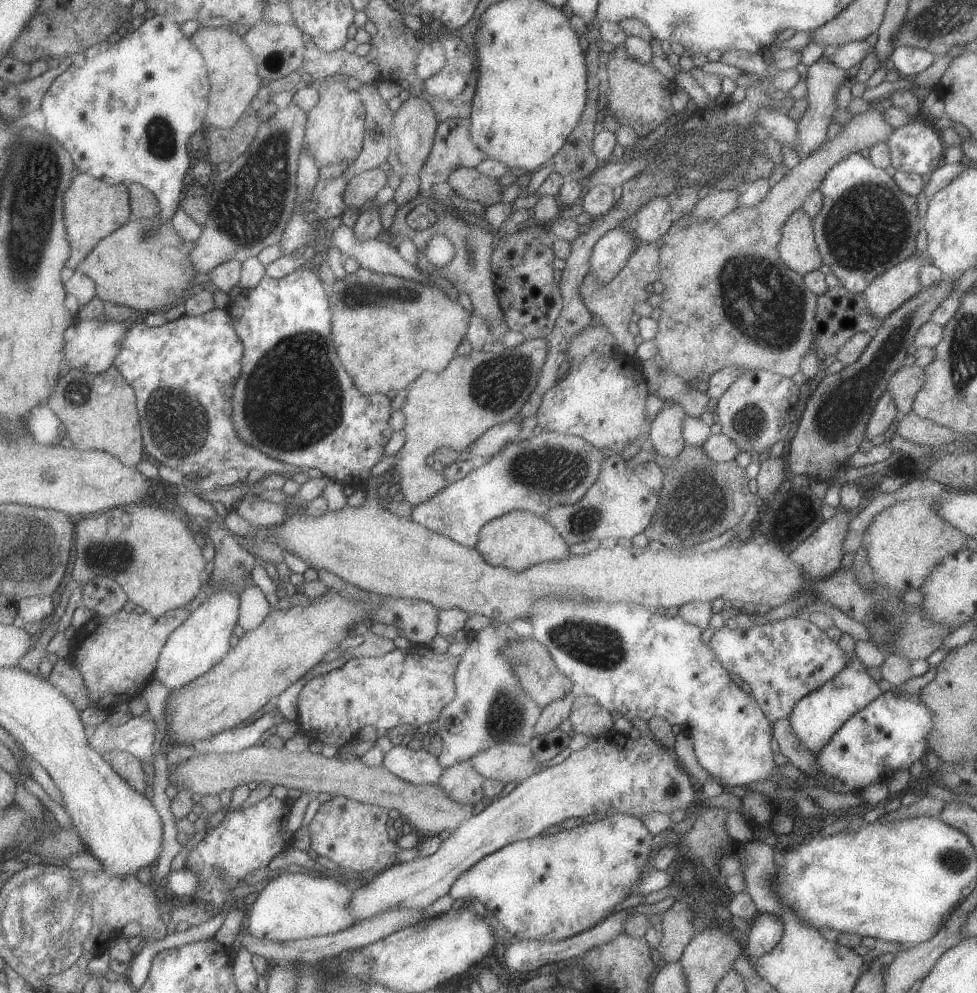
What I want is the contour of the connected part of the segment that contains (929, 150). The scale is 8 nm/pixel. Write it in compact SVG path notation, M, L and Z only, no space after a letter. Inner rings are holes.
M915 120L908 125L893 129L885 144L889 147L890 165L896 171L915 173L926 177L932 170L943 164L945 146L942 143L942 138L931 123L923 122L923 120Z

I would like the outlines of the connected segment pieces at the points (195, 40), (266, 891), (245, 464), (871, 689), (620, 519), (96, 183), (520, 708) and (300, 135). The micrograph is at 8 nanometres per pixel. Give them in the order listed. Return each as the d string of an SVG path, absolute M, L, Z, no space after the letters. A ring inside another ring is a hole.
M225 24L220 27L199 27L190 37L190 41L203 57L210 84L208 105L204 114L205 128L231 128L264 83L258 75L254 54L244 43L243 37Z
M280 874L248 900L249 919L245 919L245 926L254 937L279 942L330 935L353 924L346 909L350 896L351 891L343 883L329 876Z
M218 304L202 315L183 314L175 320L165 321L161 326L150 327L141 322L127 329L125 340L112 365L134 390L142 447L147 456L150 454L159 464L169 466L188 478L195 476L198 470L207 470L211 474L227 468L244 468L246 471L259 469L265 475L275 472L288 478L297 471L287 463L268 457L254 446L244 444L237 435L231 418L231 400L235 381L240 375L242 353L242 344L234 331L232 318Z
M849 633L842 634L837 643L847 657L844 667L819 688L803 696L788 716L795 736L812 753L817 752L850 716L881 694L875 680L867 674L863 663L855 656L854 640Z
M601 451L604 459L601 463L597 480L581 497L577 504L551 508L541 516L561 535L569 545L582 543L589 539L600 541L612 537L632 538L635 534L645 532L655 508L662 487L661 469L654 463L643 463L634 469L621 460L621 455L611 451Z
M87 173L73 176L71 186L65 190L65 196L63 196L65 230L67 230L67 242L71 248L65 267L75 270L99 240L126 224L130 219L128 200L128 187L123 183L108 185Z
M496 624L469 634L454 672L453 700L443 705L437 721L442 740L437 760L444 769L470 759L495 743L529 745L542 708L522 689L519 679L503 654L508 642L496 633Z
M290 102L283 110L277 108L269 124L266 121L260 122L259 130L247 150L232 160L225 171L214 172L213 189L205 195L210 208L208 217L201 236L195 241L195 246L190 252L190 261L196 272L208 273L218 264L227 261L242 263L249 256L255 256L263 248L278 242L296 197L296 170L301 149L304 148L305 127L306 113L298 105Z

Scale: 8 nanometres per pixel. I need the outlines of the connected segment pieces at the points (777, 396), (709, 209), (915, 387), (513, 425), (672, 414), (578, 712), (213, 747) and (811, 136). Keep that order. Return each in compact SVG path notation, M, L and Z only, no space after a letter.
M746 369L718 398L714 418L721 426L720 432L731 439L740 451L761 454L789 434L786 427L794 418L797 402L799 387L791 377L763 369Z
M738 188L726 191L711 191L696 202L694 210L689 215L698 219L717 220L738 207L737 198L741 193L742 191Z
M915 364L902 366L890 376L887 391L898 410L897 419L912 411L912 400L924 382L924 367Z
M519 419L505 421L488 428L468 446L468 457L489 458L502 451L507 444L517 440L520 429Z
M663 400L663 402L662 410L650 422L647 438L652 442L655 451L661 456L672 459L685 448L681 434L685 414L673 400Z
M587 695L573 699L568 720L574 733L586 734L590 738L610 732L613 724L609 711Z
M263 713L261 717L251 722L249 726L245 726L244 728L233 727L218 732L212 737L194 741L189 746L193 746L199 752L236 753L251 745L255 745L255 742L259 740L259 736L265 730L271 728L271 726L275 726L275 724L279 724L281 720L281 714L279 713L277 715L275 713Z
M821 55L810 66L806 67L806 96L808 105L801 118L796 122L798 146L793 149L799 160L814 151L825 140L825 132L835 112L835 94L841 85L852 81L846 71L834 65L825 55Z

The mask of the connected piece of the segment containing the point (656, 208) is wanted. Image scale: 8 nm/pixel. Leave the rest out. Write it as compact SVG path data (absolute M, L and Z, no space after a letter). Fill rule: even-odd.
M652 197L639 207L633 218L634 236L638 242L655 243L669 230L674 219L675 214L671 212L666 197Z

